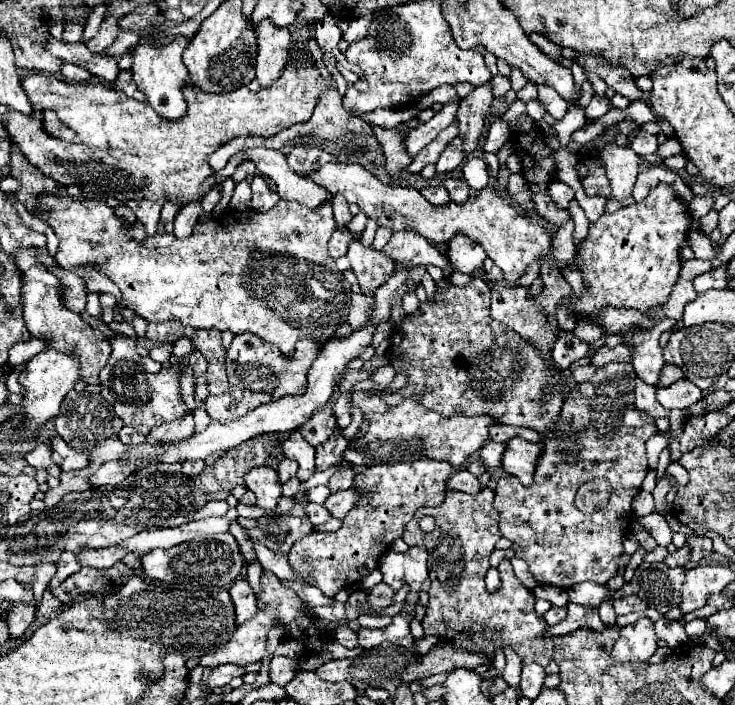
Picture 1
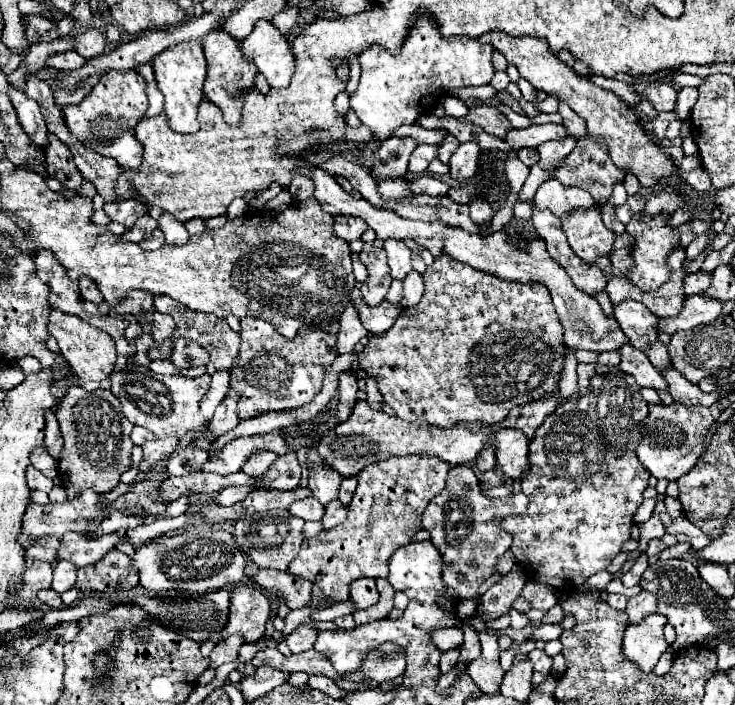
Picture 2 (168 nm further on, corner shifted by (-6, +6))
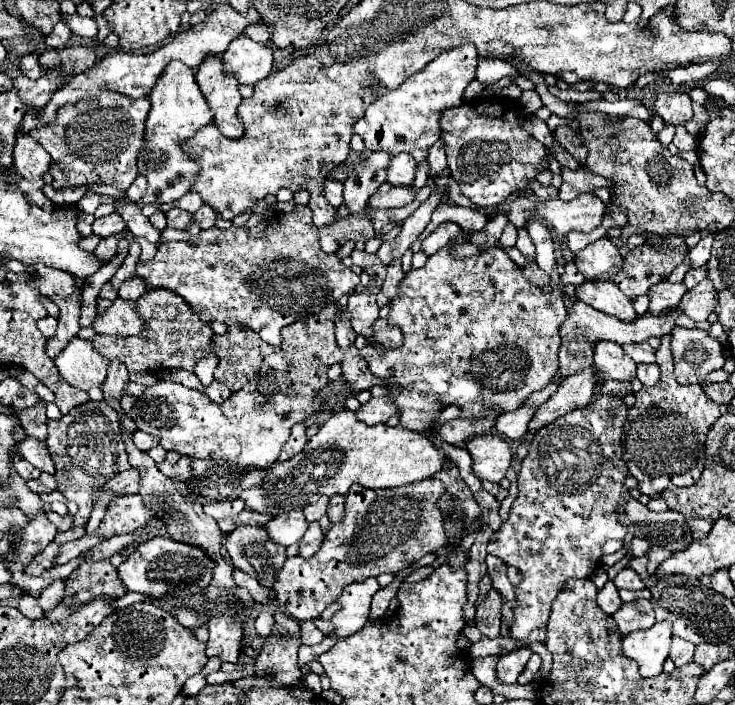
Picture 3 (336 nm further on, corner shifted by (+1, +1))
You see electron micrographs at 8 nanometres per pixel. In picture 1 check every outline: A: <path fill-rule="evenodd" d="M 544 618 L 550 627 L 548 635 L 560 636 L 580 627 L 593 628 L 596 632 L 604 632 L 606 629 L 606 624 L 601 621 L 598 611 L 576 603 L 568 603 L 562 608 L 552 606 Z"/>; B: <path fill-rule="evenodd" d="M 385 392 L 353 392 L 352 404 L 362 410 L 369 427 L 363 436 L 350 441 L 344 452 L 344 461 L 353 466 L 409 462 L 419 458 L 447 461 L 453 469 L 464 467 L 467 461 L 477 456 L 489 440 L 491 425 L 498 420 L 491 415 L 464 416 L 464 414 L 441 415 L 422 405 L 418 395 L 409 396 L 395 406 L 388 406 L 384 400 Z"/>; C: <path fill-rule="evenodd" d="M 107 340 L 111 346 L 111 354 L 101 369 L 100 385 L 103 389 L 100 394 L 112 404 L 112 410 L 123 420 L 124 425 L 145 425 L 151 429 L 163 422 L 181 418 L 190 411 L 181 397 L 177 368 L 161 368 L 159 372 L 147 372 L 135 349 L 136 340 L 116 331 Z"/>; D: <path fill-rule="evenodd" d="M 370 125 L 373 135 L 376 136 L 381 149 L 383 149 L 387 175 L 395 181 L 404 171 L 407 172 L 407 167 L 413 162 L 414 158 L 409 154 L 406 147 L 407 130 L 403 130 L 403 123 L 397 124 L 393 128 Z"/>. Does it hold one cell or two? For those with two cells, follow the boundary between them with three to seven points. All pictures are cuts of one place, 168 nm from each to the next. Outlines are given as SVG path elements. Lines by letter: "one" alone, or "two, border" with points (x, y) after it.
A: two, border (566, 606), (567, 613), (565, 617), (550, 627)
B: one
C: one
D: one

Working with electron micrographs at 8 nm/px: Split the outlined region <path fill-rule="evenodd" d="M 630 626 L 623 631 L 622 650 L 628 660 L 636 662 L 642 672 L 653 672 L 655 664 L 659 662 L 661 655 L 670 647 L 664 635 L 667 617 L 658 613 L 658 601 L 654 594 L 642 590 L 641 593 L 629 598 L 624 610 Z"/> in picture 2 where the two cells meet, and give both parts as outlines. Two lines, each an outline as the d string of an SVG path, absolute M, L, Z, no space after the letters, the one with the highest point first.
M642 590L641 593L629 598L624 610L630 624L638 624L647 616L658 613L658 601L654 594Z
M656 613L623 631L623 653L628 660L636 662L642 672L653 672L661 655L670 647L664 635L667 623L666 616Z

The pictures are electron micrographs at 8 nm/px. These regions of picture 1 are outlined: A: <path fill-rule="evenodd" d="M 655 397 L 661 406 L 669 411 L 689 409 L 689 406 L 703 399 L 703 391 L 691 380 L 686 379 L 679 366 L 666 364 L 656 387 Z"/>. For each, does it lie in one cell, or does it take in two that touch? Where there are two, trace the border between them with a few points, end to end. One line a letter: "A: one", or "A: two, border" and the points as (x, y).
A: two, border (685, 379), (677, 380), (669, 385), (658, 385)

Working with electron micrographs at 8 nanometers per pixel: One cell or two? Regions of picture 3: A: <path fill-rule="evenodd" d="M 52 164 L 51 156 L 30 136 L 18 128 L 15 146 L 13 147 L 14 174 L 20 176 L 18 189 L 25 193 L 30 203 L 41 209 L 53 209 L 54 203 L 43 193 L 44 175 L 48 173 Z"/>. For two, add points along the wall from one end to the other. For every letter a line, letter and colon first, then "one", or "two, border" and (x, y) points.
A: one

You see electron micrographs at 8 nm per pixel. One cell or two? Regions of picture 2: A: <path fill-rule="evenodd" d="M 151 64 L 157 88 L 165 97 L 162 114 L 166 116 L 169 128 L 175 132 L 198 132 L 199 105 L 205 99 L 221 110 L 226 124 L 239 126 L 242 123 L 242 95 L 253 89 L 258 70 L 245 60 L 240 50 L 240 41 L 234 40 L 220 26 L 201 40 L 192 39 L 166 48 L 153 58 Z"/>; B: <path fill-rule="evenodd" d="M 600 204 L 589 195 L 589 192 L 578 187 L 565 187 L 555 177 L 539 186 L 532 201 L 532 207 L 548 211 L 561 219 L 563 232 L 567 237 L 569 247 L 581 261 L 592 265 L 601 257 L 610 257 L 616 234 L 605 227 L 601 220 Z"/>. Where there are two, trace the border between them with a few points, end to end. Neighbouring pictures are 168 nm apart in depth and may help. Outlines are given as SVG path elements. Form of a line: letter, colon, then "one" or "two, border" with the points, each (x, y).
A: two, border (201, 40), (206, 62), (202, 93), (206, 98)
B: two, border (599, 207), (593, 206), (587, 210), (574, 210), (568, 216), (561, 219)

